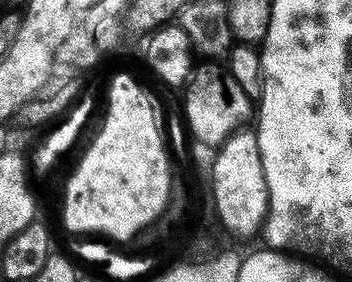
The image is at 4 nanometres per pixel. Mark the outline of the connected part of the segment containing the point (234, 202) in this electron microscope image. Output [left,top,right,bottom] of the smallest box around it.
[216,130,267,238]

